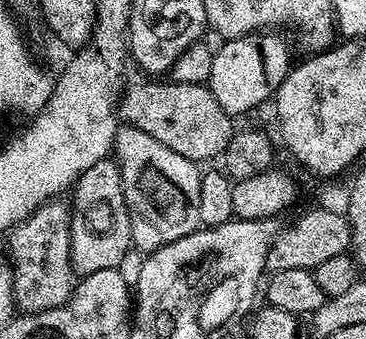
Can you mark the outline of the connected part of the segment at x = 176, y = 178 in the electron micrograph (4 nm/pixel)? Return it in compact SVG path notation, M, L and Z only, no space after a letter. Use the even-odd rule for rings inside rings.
M128 124L118 125L113 141L115 161L121 170L123 196L129 209L133 246L142 252L152 252L171 244L202 225L199 216L199 188L202 167L171 152L167 144L159 144L155 136L139 132Z

